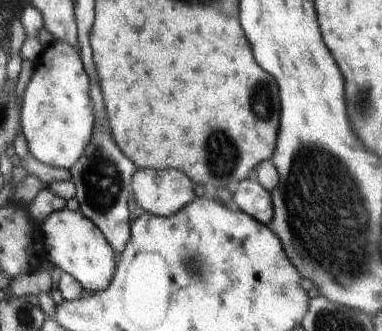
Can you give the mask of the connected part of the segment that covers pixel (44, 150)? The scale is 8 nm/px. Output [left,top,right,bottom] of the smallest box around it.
[20,39,94,168]

